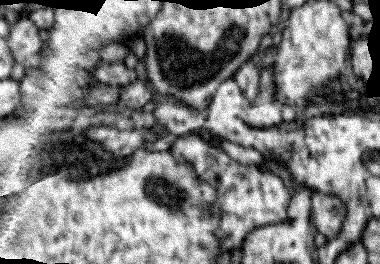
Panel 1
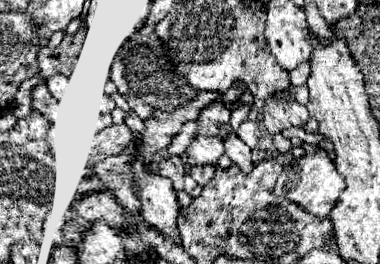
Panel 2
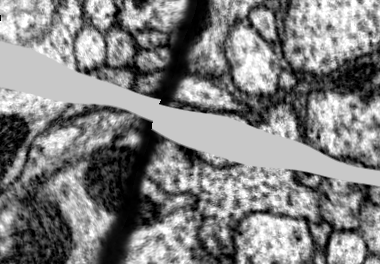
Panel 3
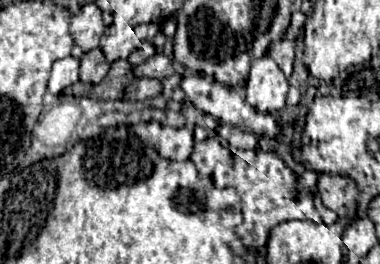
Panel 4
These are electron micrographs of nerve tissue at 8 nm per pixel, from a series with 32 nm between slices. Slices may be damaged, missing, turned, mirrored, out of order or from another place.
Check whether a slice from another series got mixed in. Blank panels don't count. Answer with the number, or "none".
2

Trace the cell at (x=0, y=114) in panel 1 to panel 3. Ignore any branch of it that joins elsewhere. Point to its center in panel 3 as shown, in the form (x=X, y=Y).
(x=91, y=47)

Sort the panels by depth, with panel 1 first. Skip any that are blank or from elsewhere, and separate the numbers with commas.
1, 4, 3

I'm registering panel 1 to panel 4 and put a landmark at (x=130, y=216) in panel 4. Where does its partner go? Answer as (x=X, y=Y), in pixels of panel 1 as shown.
(x=109, y=209)

